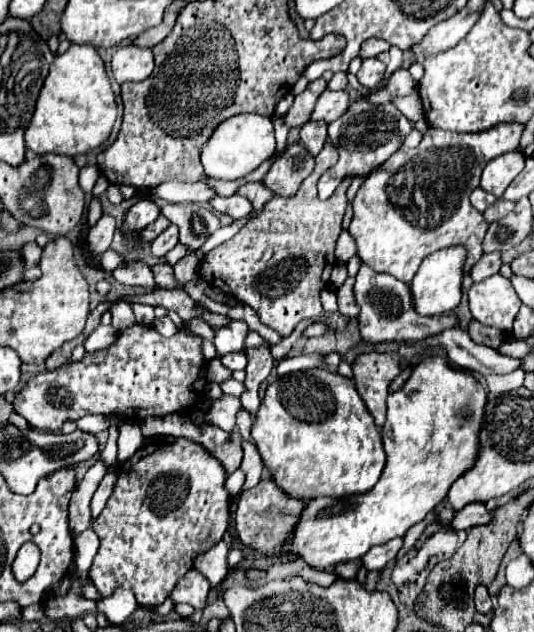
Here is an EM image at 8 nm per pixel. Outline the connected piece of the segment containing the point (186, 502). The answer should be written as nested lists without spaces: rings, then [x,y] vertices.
[[[184,437],[176,441],[144,443],[118,469],[118,481],[104,511],[92,521],[92,529],[100,539],[100,549],[90,567],[90,579],[108,597],[114,589],[124,587],[136,595],[138,605],[160,605],[166,601],[174,583],[182,579],[194,565],[198,555],[212,549],[224,535],[230,523],[230,495],[224,487],[226,471],[200,443]]]

